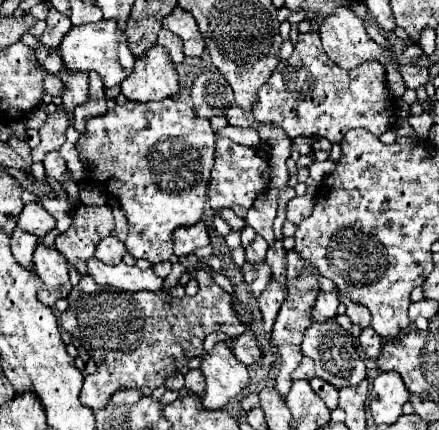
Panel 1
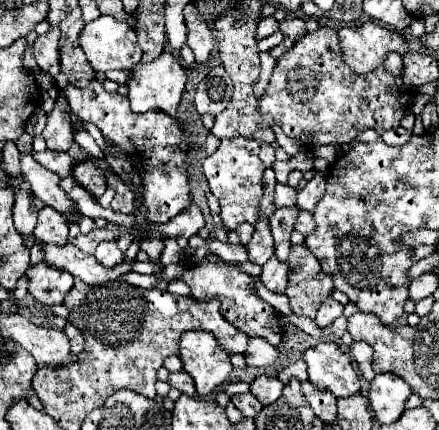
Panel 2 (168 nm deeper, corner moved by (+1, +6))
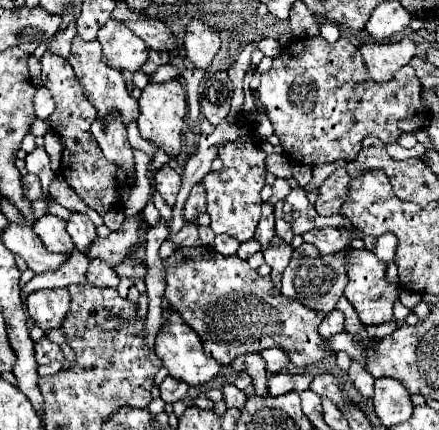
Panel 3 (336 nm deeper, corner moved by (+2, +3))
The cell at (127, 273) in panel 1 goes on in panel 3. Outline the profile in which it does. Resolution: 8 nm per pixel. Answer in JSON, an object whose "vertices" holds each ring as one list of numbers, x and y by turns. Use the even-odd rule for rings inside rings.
{"vertices":[[18,223,8,225,8,229,2,233,2,243,14,255,20,255,34,273,56,271,70,259,62,257,62,253,50,253,36,237,32,227,22,227]]}

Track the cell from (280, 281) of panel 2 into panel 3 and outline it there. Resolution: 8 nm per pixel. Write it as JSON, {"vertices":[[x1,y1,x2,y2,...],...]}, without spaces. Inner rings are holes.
{"vertices":[[274,237,274,241,262,251,264,253,264,259,266,263,272,267,272,281,276,287,280,287,280,277,284,273,284,269,288,267,288,261,290,261,290,255,292,255,292,247,282,243,278,237]]}

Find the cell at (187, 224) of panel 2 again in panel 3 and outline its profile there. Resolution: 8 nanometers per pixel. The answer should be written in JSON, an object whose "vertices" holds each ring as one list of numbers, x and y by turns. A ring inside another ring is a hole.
{"vertices":[[194,185,194,189,190,191,190,197,186,199,184,205,184,219,186,223,198,223,198,215,206,211,206,191,202,185]]}

